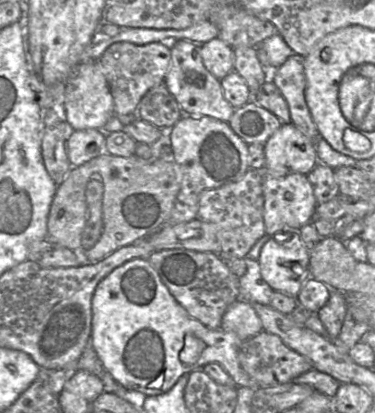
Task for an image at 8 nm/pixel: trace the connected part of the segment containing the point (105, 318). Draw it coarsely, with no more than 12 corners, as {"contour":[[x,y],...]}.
{"contour":[[148,259],[92,299],[91,346],[129,391],[168,392],[243,341],[191,317]]}

